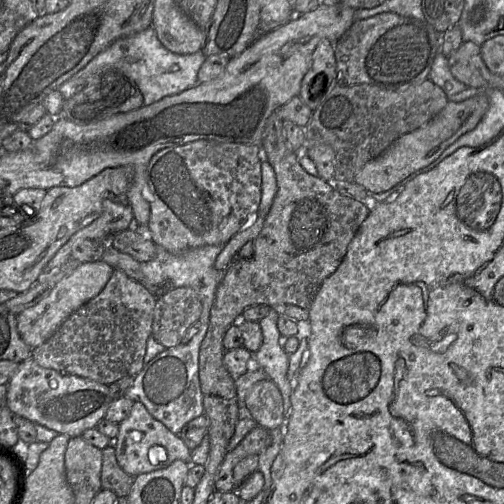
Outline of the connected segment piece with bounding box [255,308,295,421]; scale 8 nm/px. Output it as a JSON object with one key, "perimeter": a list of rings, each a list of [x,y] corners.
{"perimeter":[[[270,309],[268,314],[259,322],[263,340],[260,348],[255,352],[256,361],[260,368],[279,388],[284,404],[285,419],[290,416],[290,396],[295,380],[287,377],[289,354],[282,347],[282,336],[277,328],[279,313]]]}

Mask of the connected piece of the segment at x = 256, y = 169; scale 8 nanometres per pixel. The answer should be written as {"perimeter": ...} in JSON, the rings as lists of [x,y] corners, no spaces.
{"perimeter":[[[197,140],[157,152],[149,161],[150,218],[146,235],[172,254],[206,245],[224,245],[257,215],[262,198],[260,147]]]}

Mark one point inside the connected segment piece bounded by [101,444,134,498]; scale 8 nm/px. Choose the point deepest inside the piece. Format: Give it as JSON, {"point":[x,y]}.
{"point":[113,477]}

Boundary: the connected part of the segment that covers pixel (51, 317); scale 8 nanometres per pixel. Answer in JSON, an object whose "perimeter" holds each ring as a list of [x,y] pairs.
{"perimeter":[[[93,259],[76,266],[36,305],[17,315],[17,329],[23,341],[31,349],[46,342],[73,312],[102,291],[111,278],[113,270],[110,265],[100,259]]]}

